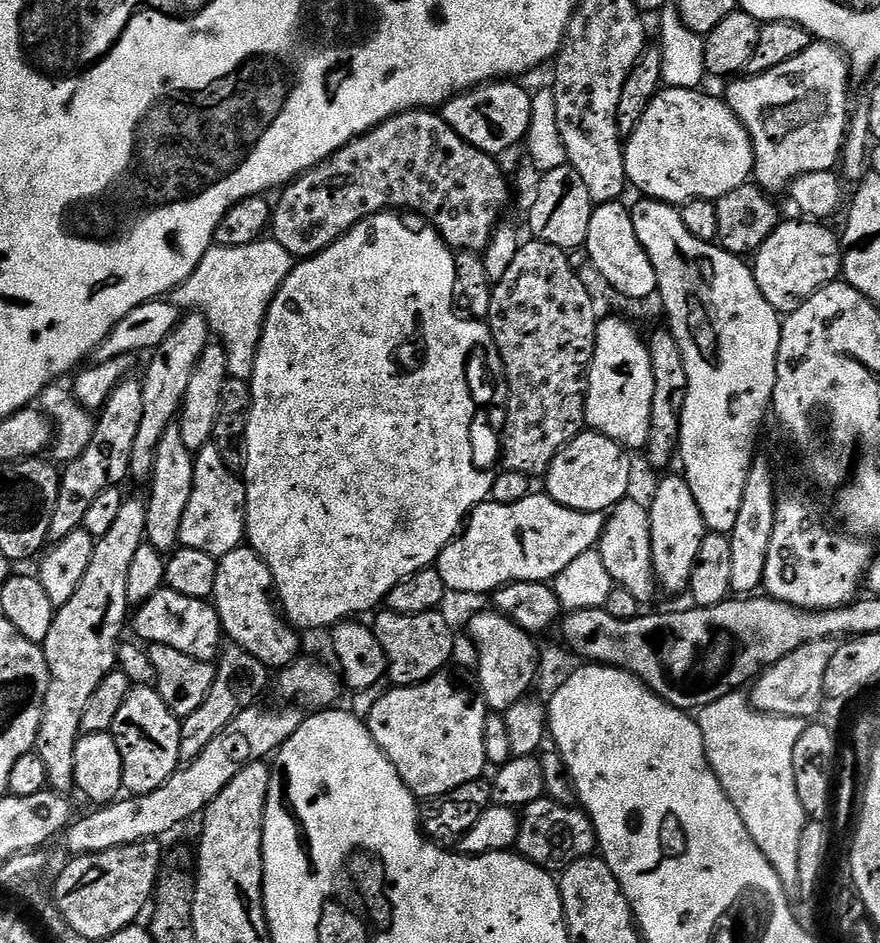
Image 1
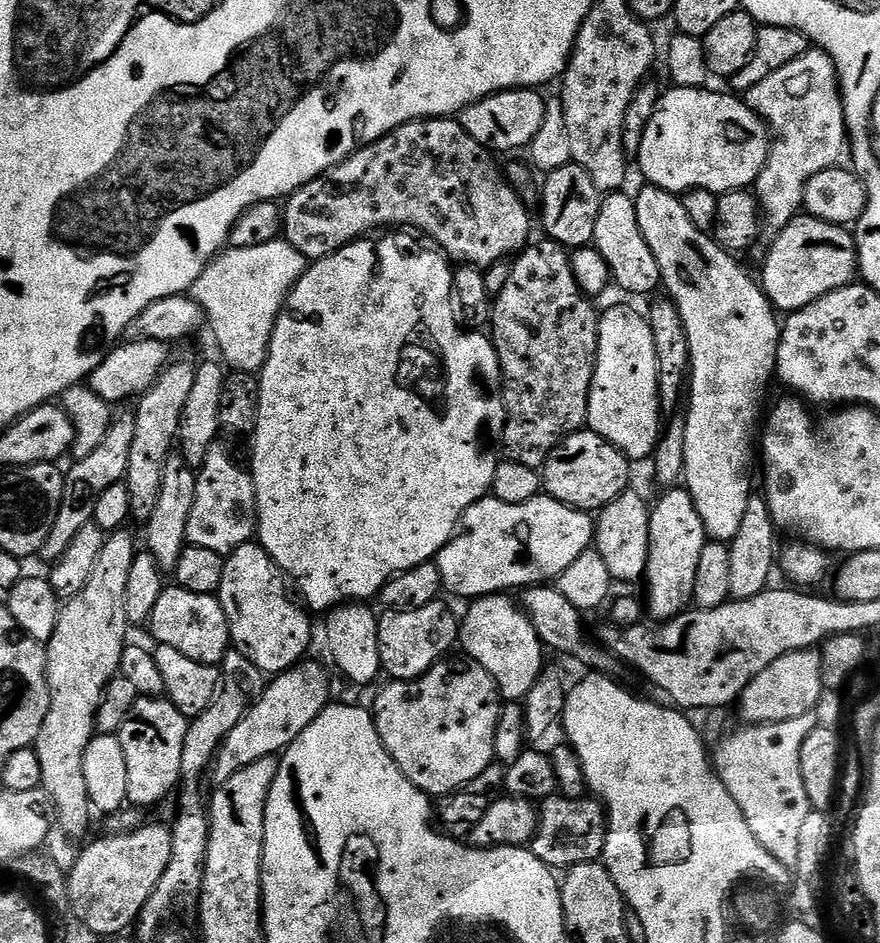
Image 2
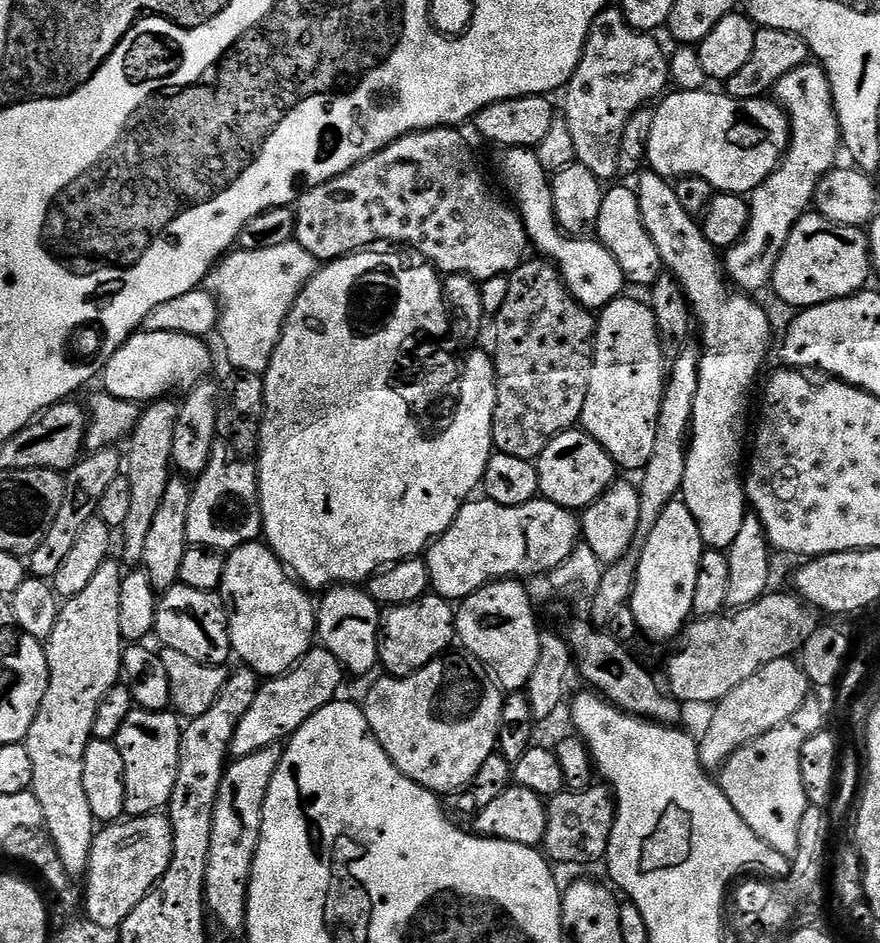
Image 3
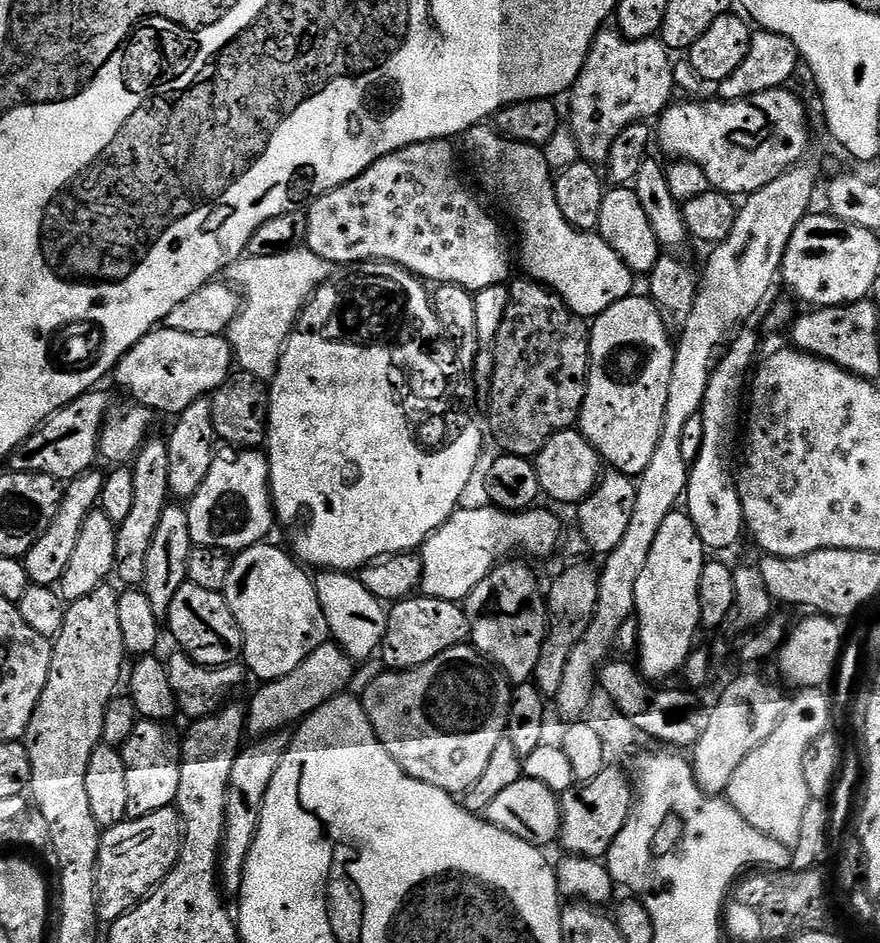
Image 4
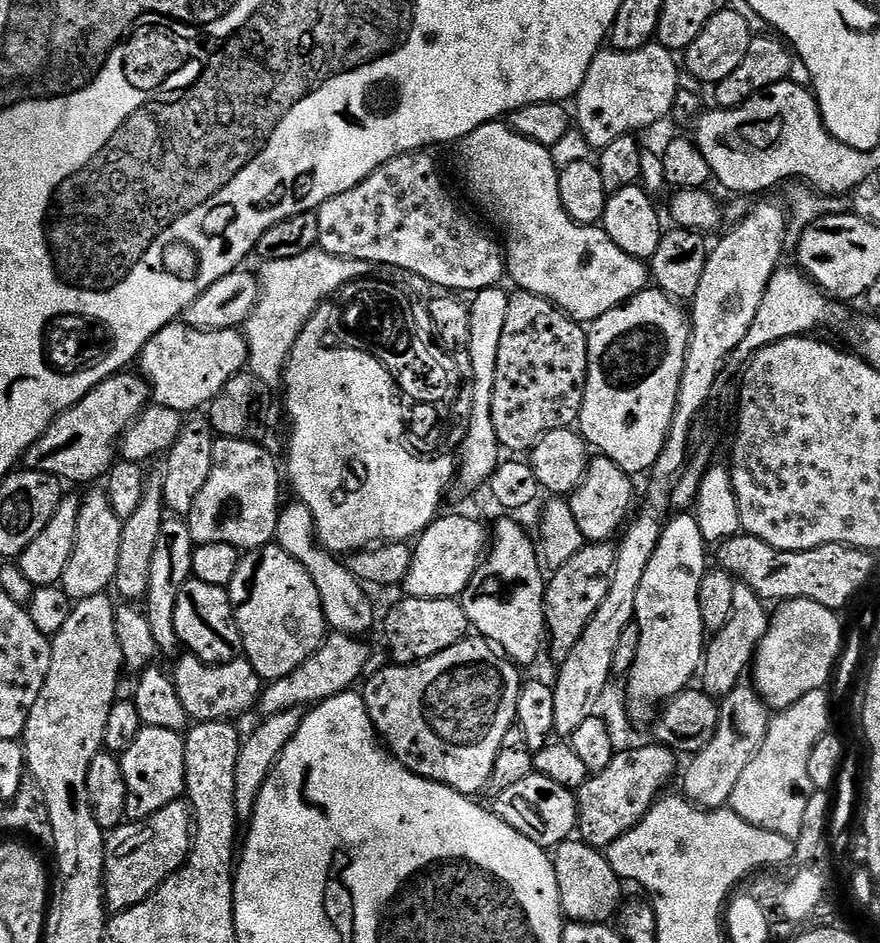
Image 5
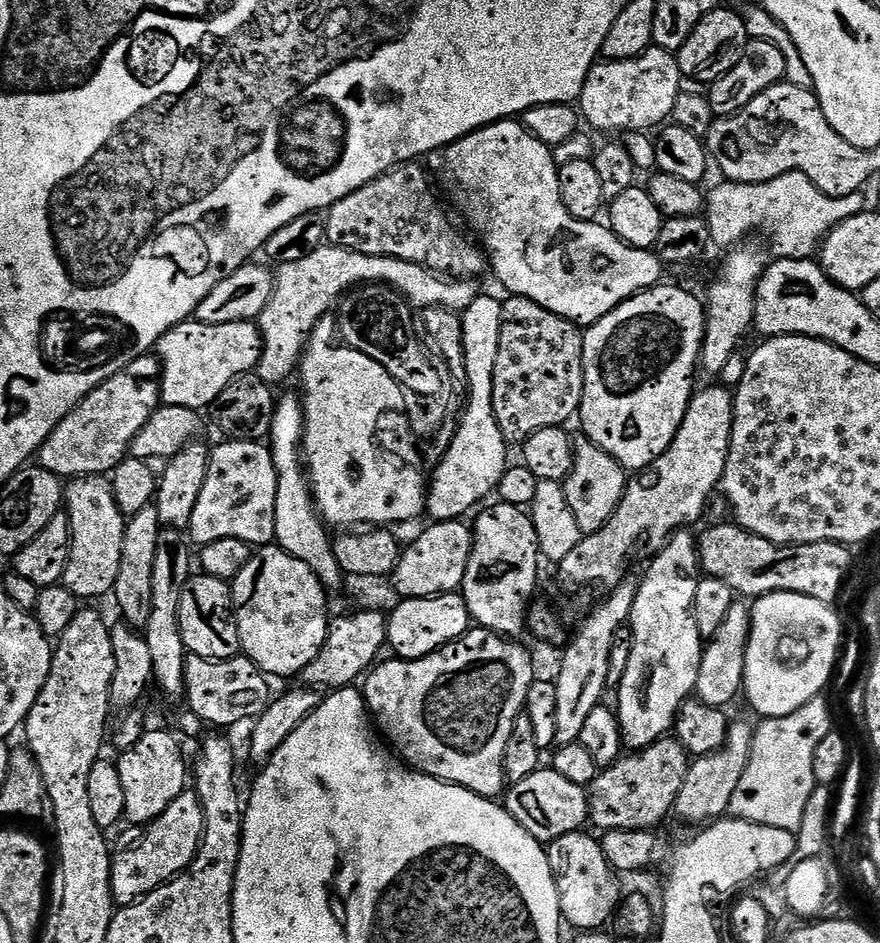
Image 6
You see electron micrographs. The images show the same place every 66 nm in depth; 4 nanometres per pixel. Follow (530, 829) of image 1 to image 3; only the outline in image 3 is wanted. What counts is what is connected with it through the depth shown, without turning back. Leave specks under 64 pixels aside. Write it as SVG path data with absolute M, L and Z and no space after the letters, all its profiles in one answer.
M593 786L581 792L565 790L551 797L546 807L548 821L542 848L557 865L592 864L607 857L610 834L616 821L616 802L607 787Z

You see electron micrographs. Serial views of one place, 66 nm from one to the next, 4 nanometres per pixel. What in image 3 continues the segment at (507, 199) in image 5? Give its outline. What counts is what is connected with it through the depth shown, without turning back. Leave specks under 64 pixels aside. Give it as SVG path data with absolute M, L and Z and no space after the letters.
M510 148L503 153L500 160L500 180L504 183L506 191L512 195L511 203L520 214L520 220L524 224L524 229L528 231L528 239L531 247L536 248L543 259L551 262L559 268L560 276L564 280L565 286L570 290L570 294L582 307L589 310L599 310L606 307L611 300L617 299L620 292L626 288L626 281L618 262L614 262L614 256L610 250L606 250L604 245L595 238L577 238L564 233L556 227L556 215L554 214L554 198L552 197L552 182L550 173L543 168L537 153L530 148Z

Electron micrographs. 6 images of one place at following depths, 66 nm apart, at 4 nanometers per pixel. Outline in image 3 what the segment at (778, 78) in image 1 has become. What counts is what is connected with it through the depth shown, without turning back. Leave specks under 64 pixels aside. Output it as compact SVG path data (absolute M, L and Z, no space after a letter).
M809 62L798 66L798 70L790 70L786 78L777 82L774 89L774 100L783 109L788 116L789 126L791 128L791 140L788 151L773 173L761 185L758 185L750 193L750 222L746 226L746 234L732 248L723 253L722 263L727 279L739 291L745 294L757 294L763 288L767 289L772 282L774 266L786 246L786 238L790 238L790 230L801 218L813 207L816 198L816 187L818 182L833 168L837 167L838 160L836 155L841 155L842 141L840 138L840 123L836 117L836 107L832 101L832 91L828 75L819 63Z

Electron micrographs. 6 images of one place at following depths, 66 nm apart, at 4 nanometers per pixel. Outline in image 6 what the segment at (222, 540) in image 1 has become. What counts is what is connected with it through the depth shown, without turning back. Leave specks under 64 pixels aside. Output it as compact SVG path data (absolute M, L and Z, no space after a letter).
M225 439L224 444L211 449L206 470L206 483L202 486L202 494L198 494L198 506L194 506L190 536L203 546L210 542L218 542L218 538L238 538L253 546L268 546L275 541L276 523L274 522L274 502L278 494L276 467L271 447L267 443L254 440Z

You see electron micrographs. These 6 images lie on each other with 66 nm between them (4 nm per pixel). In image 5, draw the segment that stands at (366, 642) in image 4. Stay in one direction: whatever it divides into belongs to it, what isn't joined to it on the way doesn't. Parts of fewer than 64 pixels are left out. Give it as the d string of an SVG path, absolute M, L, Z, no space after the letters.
M285 503L281 507L275 543L286 550L286 554L294 557L306 570L306 574L310 574L310 578L314 578L314 586L318 586L318 598L322 598L327 627L336 634L363 637L363 632L370 631L376 620L376 608L368 597L369 589L358 578L354 578L343 559L337 558L318 543L312 511L302 503L291 503Z

